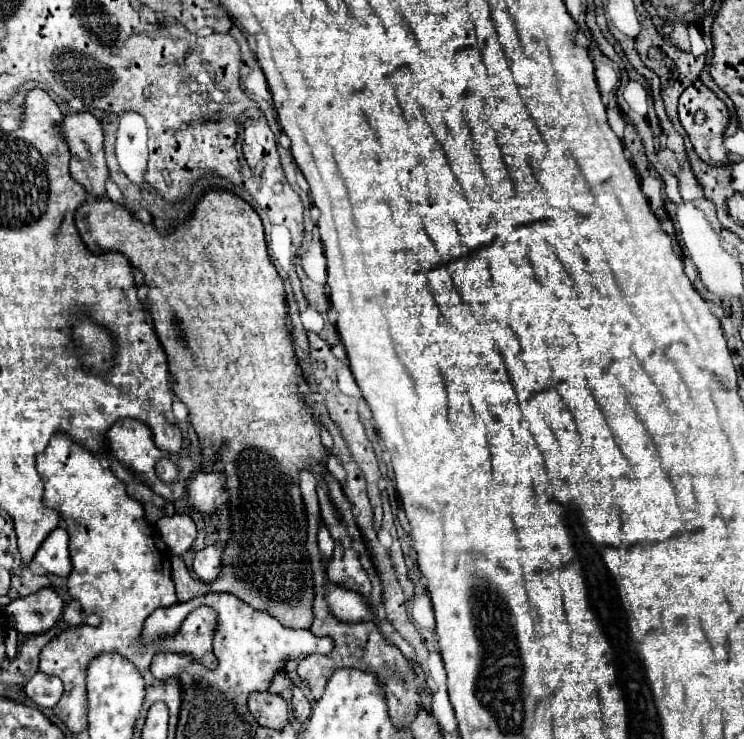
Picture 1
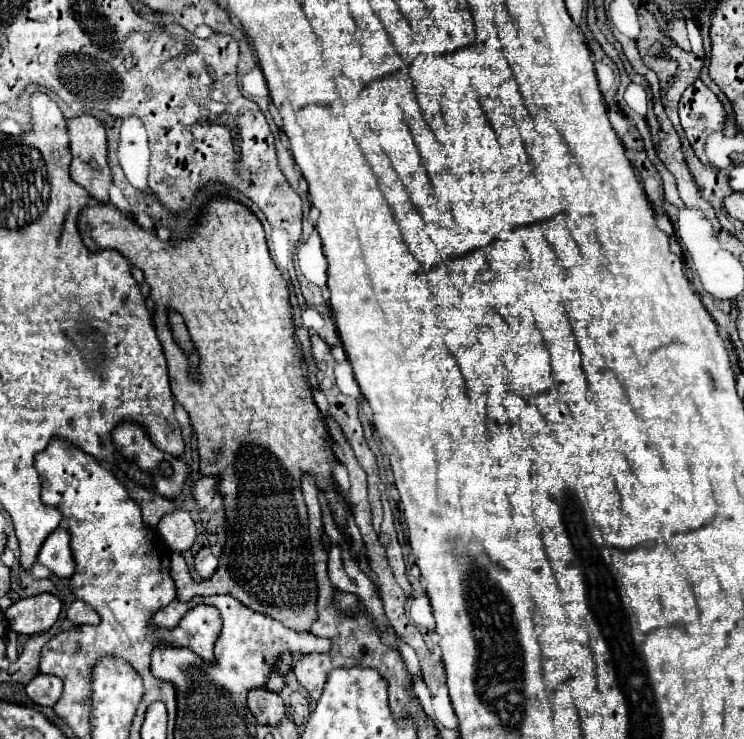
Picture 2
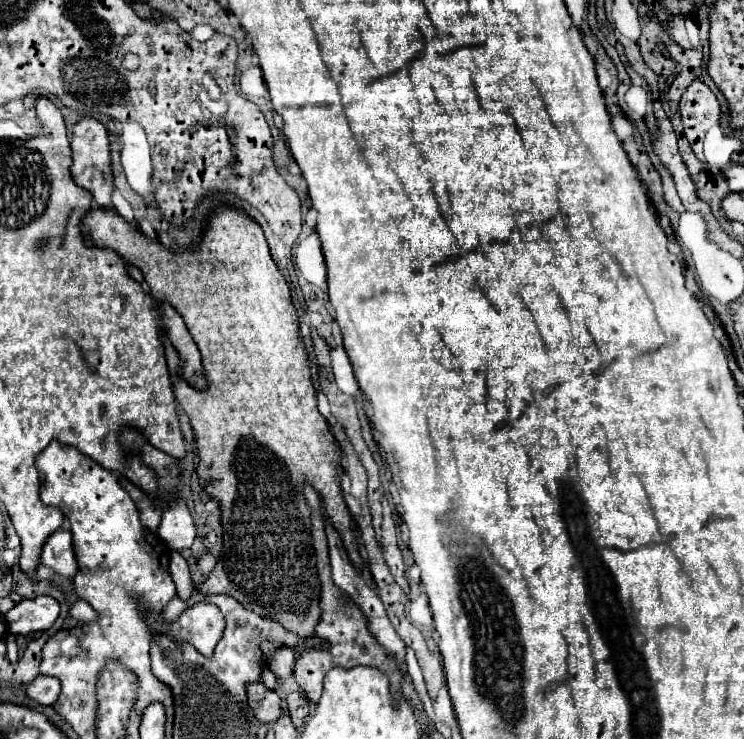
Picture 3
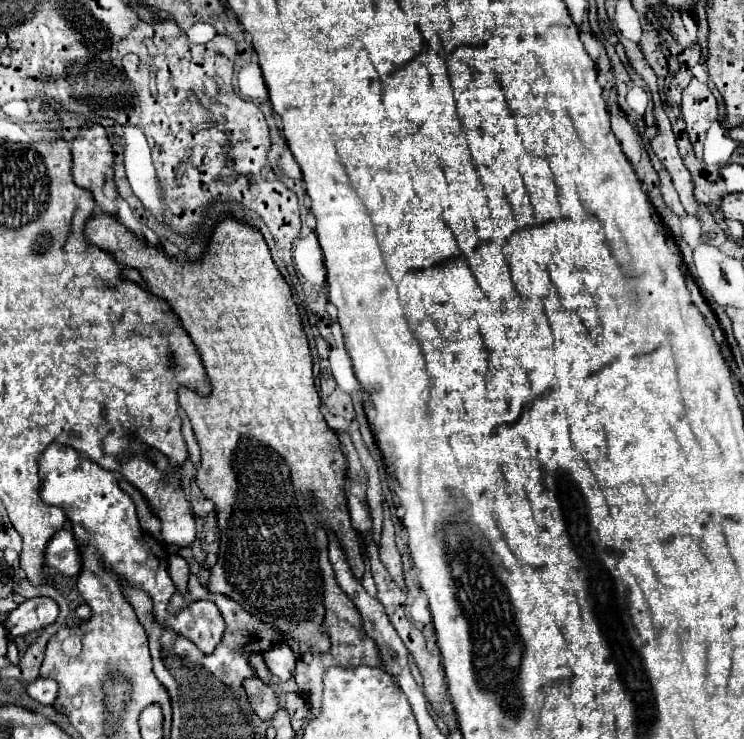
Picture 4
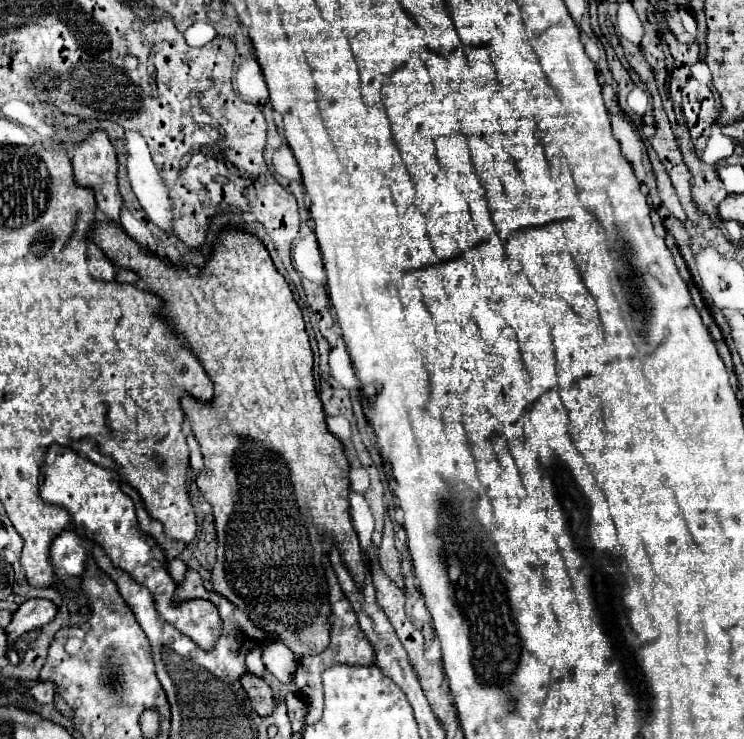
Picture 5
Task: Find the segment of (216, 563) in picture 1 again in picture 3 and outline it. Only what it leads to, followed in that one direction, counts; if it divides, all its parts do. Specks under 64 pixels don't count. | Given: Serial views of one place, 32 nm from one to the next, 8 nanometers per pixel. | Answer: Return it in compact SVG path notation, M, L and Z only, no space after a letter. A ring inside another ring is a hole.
M204 550L202 556L200 556L196 562L198 562L202 574L206 574L206 576L208 576L208 574L214 570L214 566L216 566L216 558L214 558L212 552L208 552L208 550Z

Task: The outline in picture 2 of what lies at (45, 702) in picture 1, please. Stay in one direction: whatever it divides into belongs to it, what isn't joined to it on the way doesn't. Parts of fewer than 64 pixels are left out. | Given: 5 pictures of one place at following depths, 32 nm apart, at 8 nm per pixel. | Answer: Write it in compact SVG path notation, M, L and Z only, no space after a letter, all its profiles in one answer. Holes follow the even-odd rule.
M36 674L26 686L26 694L38 706L54 706L62 696L62 680L48 674Z

